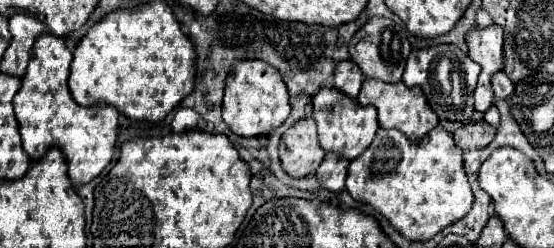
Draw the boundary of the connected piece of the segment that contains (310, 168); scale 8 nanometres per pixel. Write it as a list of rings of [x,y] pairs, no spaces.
[[[312,117],[298,121],[280,139],[282,169],[294,179],[316,173],[318,165],[324,161],[324,155],[324,149],[318,145],[316,125]]]

